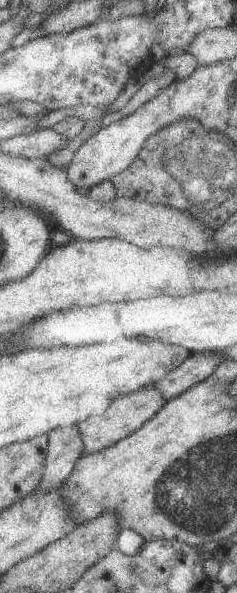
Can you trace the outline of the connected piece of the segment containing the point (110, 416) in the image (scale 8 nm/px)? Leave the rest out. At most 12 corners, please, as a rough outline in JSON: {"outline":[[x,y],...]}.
{"outline":[[153,387],[76,423],[84,453],[116,444],[165,403]]}

